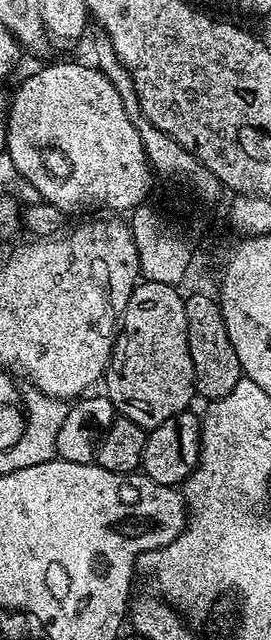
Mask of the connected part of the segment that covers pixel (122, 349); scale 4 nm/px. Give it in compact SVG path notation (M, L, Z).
M141 280L137 284L136 289L130 295L130 303L126 303L126 311L120 322L120 328L116 335L116 345L112 348L112 359L108 363L108 369L104 372L102 385L105 385L106 396L112 400L112 405L116 409L119 416L130 419L134 424L141 425L145 431L151 431L158 428L162 423L166 423L166 419L176 416L177 413L185 412L189 408L188 405L194 398L196 393L196 380L194 379L194 363L190 359L190 343L188 342L188 332L186 331L186 307L184 306L184 297L181 290L174 285L166 283L156 283Z

